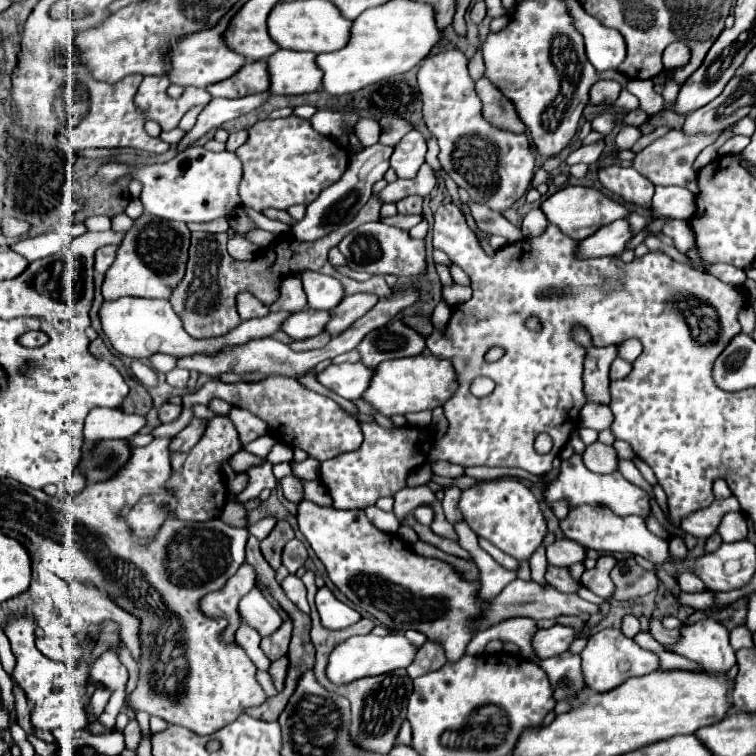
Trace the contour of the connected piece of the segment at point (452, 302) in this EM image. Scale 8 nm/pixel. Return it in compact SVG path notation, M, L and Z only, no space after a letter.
M453 282L451 286L443 286L443 298L449 306L459 306L471 298L471 288Z

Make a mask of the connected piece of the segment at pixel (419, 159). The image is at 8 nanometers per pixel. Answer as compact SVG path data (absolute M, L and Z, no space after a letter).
M411 130L395 148L391 156L391 168L399 178L415 178L417 170L425 162L427 142L419 130Z

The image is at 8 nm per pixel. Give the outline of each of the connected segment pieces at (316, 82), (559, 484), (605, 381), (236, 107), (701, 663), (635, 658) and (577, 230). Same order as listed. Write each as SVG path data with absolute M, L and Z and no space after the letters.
M279 50L269 62L273 94L307 94L321 88L323 72L315 62L315 52Z
M573 454L569 460L565 460L561 464L561 472L559 472L557 480L553 480L547 486L545 498L547 498L547 504L551 504L555 500L561 500L561 498L569 498L571 506L585 504L585 502L601 502L601 504L609 506L619 516L637 514L637 516L645 518L651 512L647 492L643 492L635 484L627 482L619 472L613 472L613 474L593 474L593 472L589 472L579 454Z
M593 348L585 358L583 384L589 402L609 404L609 366L617 358L617 348Z
M261 92L261 94L251 94L251 96L243 96L243 98L213 98L203 112L197 118L197 124L187 132L187 136L183 138L183 144L177 144L177 152L187 150L189 146L193 146L201 136L205 136L209 130L219 128L221 124L235 120L247 112L257 110L259 106L263 106L267 100L271 98L271 92Z
M713 618L681 624L679 640L665 648L693 660L705 672L727 672L737 664L727 628Z
M605 628L605 630L595 632L589 638L587 648L581 652L581 658L583 658L585 682L593 692L599 692L599 694L613 690L615 686L623 684L631 676L645 676L645 674L655 672L659 668L659 656L655 652L637 646L621 630L613 630L613 628Z
M565 186L559 192L555 192L553 196L549 196L543 204L541 204L545 216L549 222L555 222L567 236L577 238L577 240L585 240L591 234L595 234L601 226L627 218L631 214L631 210L627 210L621 202L605 196L603 192L595 190L595 188L585 188L585 186Z

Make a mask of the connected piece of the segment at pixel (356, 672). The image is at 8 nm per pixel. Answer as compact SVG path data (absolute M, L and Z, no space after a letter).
M391 632L387 636L351 636L349 640L341 642L329 658L329 666L327 666L327 676L331 682L335 684L347 684L353 682L357 678L365 678L365 676L377 676L377 674L387 674L391 670L397 668L407 668L415 654L419 652L417 646L413 646L403 634L399 632Z

